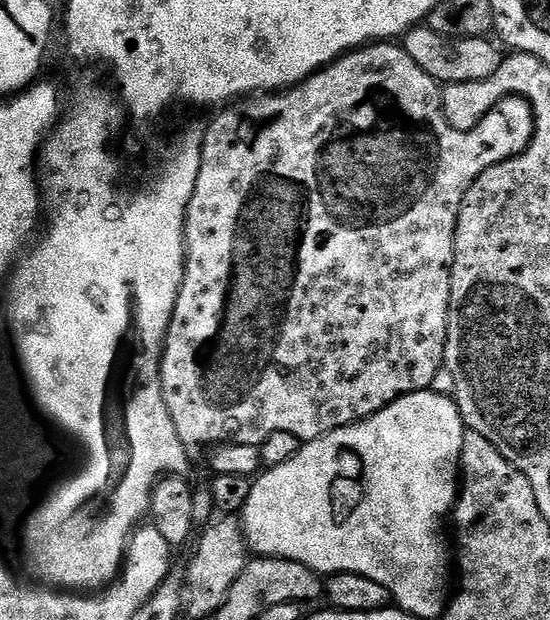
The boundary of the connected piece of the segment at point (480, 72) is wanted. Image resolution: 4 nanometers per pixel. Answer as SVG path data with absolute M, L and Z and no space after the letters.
M418 26L405 33L403 47L407 54L411 54L414 62L419 62L419 66L423 66L423 70L427 70L427 74L431 74L433 80L444 86L491 78L491 74L499 70L503 59L502 49L496 43L493 45L491 41L492 39L480 36L444 36L428 26Z

